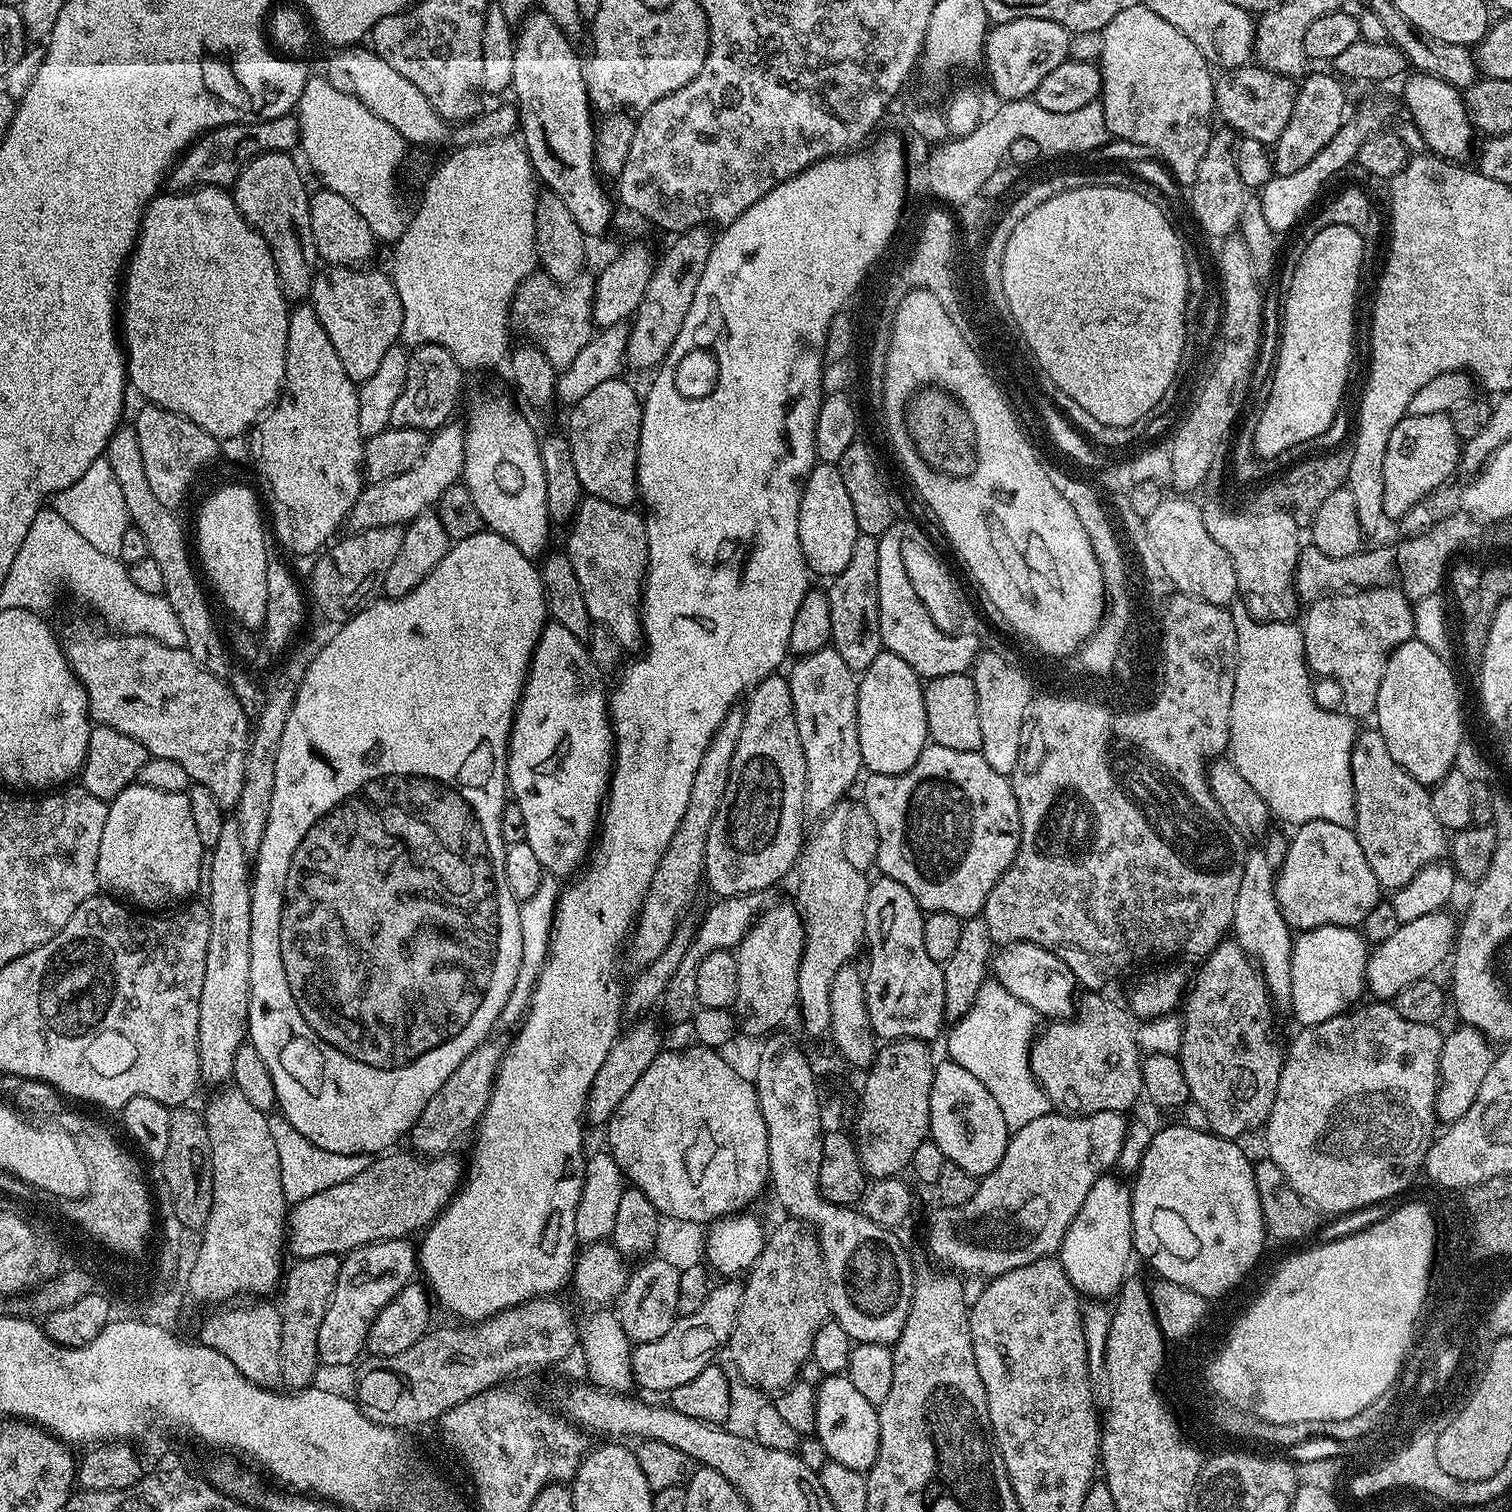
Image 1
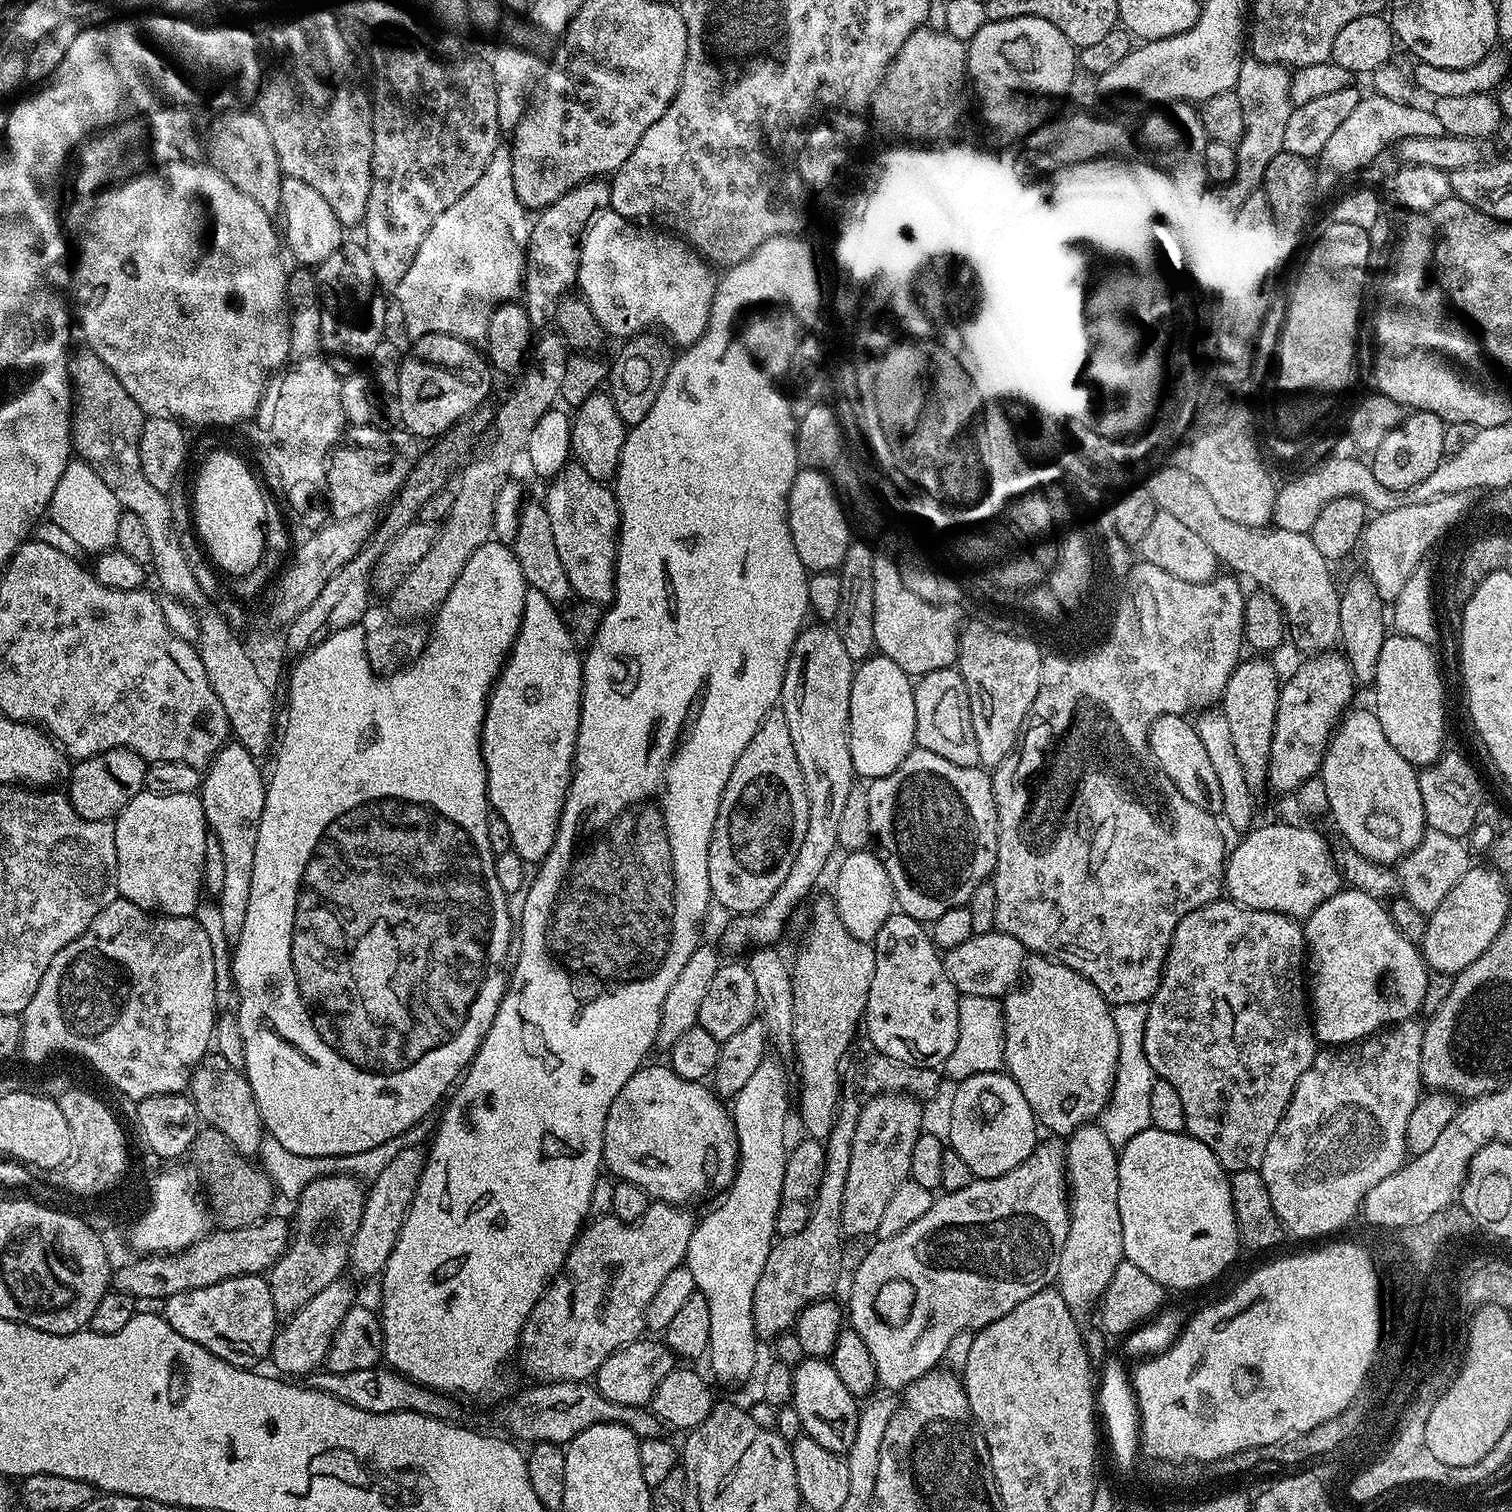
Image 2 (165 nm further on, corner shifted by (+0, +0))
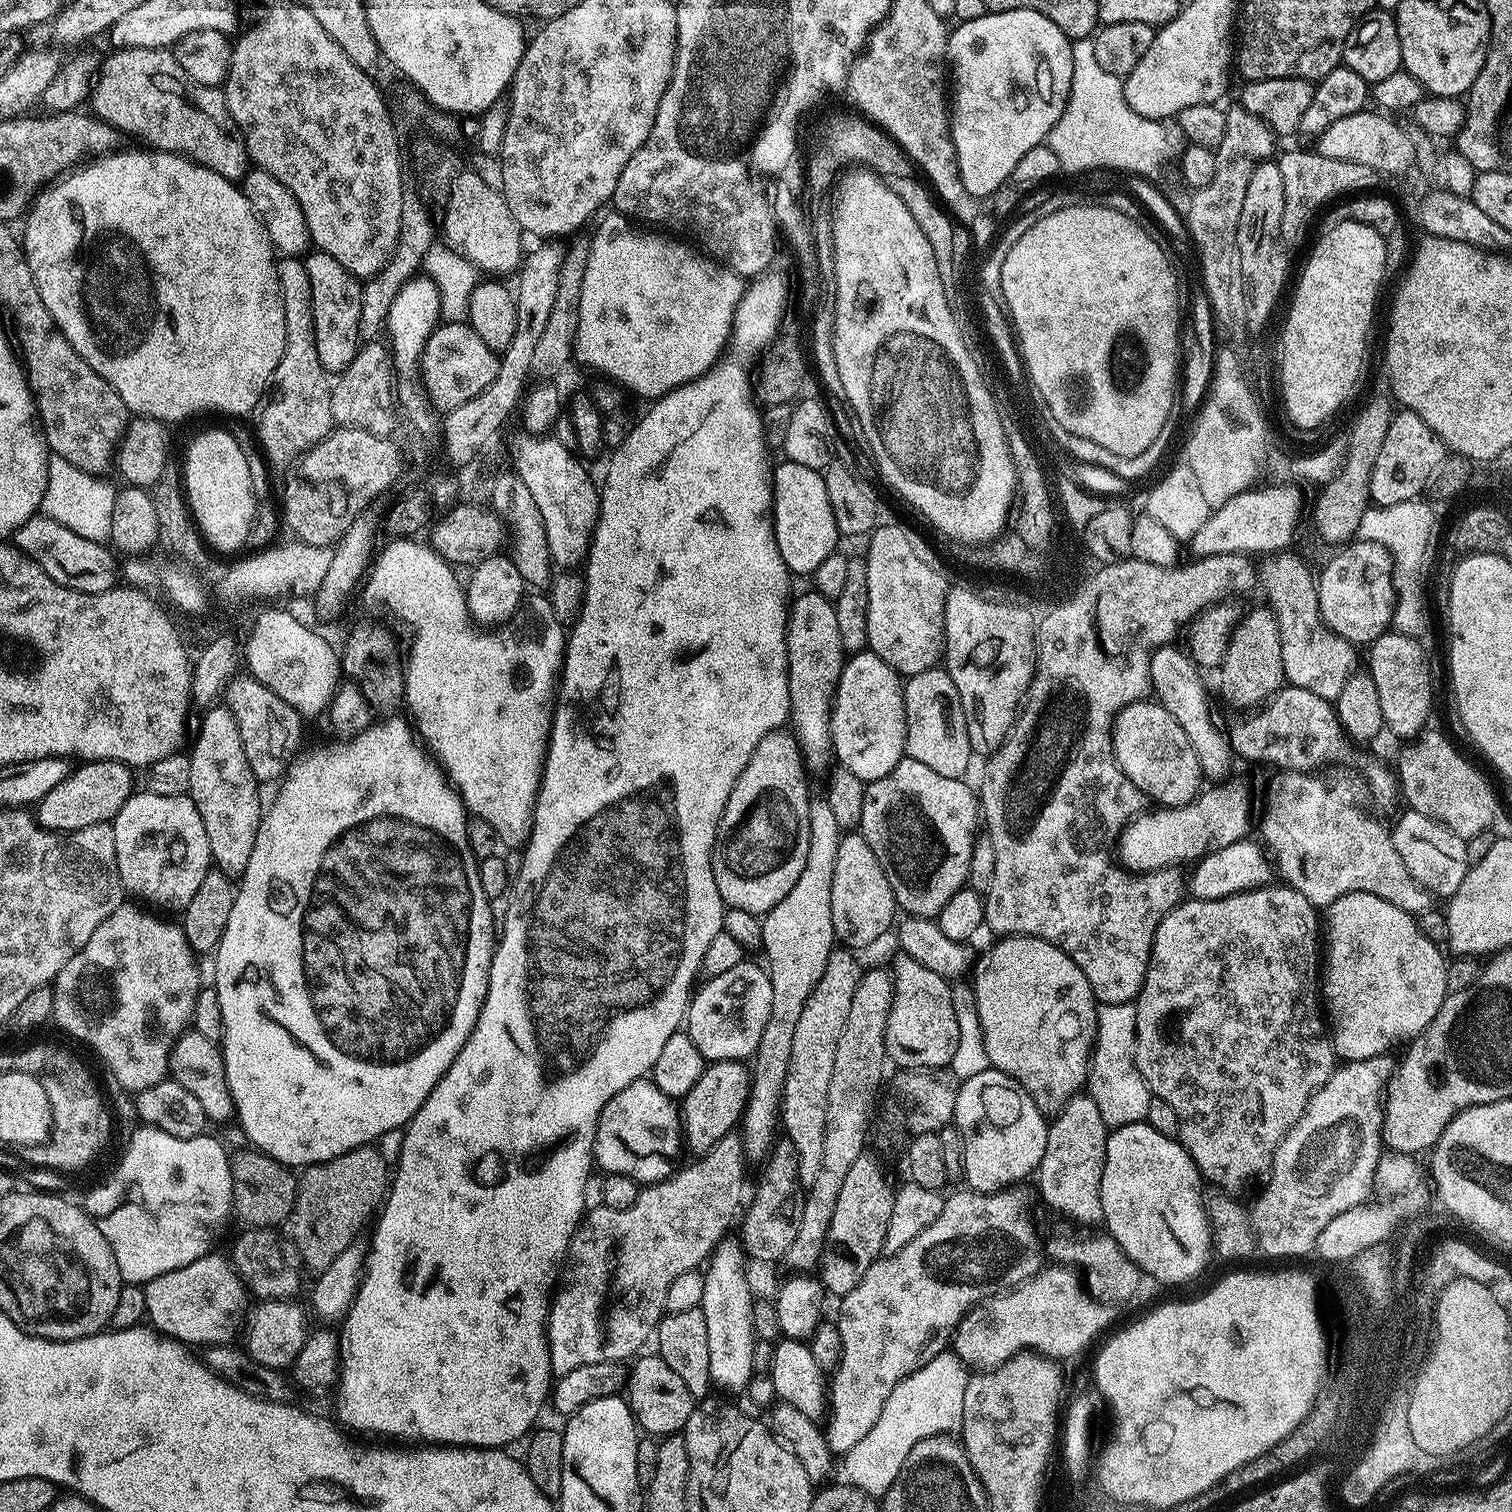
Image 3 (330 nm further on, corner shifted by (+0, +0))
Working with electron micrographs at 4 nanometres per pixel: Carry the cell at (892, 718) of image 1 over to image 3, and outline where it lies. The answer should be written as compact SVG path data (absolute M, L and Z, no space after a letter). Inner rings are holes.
M865 650L849 655L844 662L844 669L840 675L840 681L836 687L836 696L832 699L832 746L831 751L836 752L839 767L850 770L850 774L858 774L858 778L865 782L871 782L882 778L886 774L890 774L890 770L894 770L894 766L898 766L900 760L905 759L906 753L904 743L906 742L906 706L904 705L904 686L902 677L899 672L895 672L886 662L882 662L882 658L878 658L870 650Z

